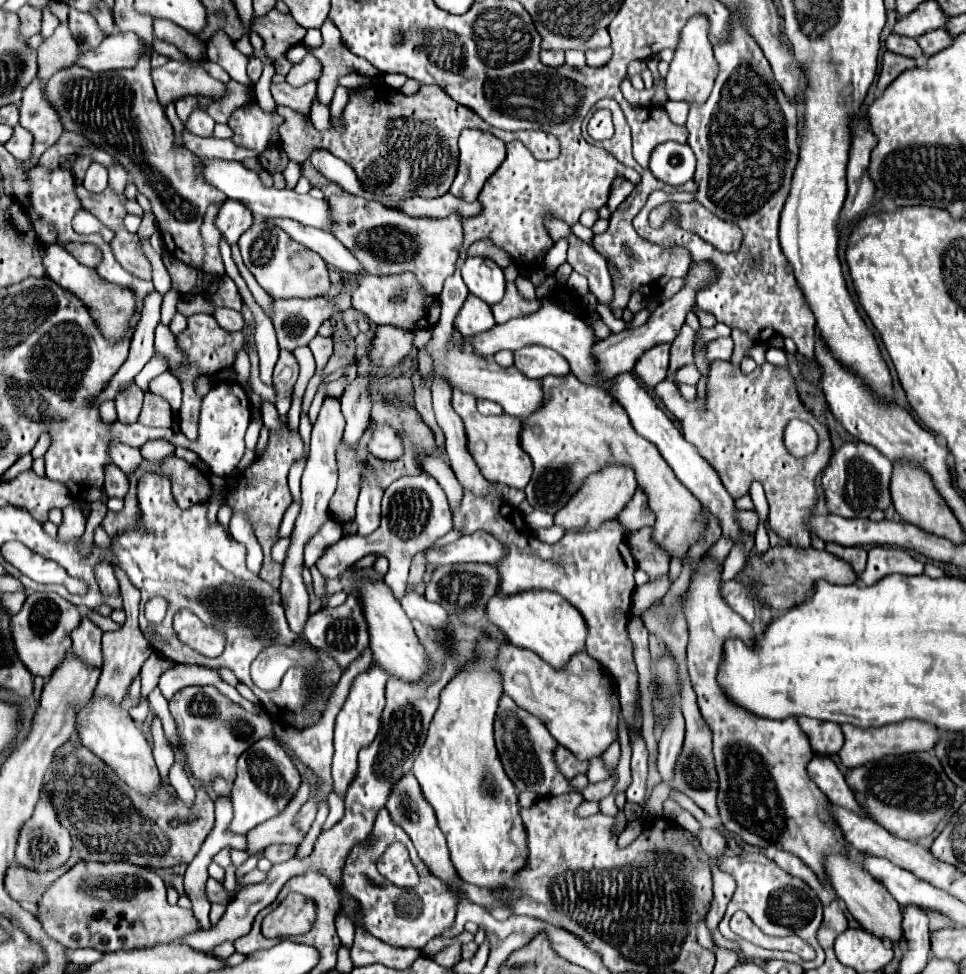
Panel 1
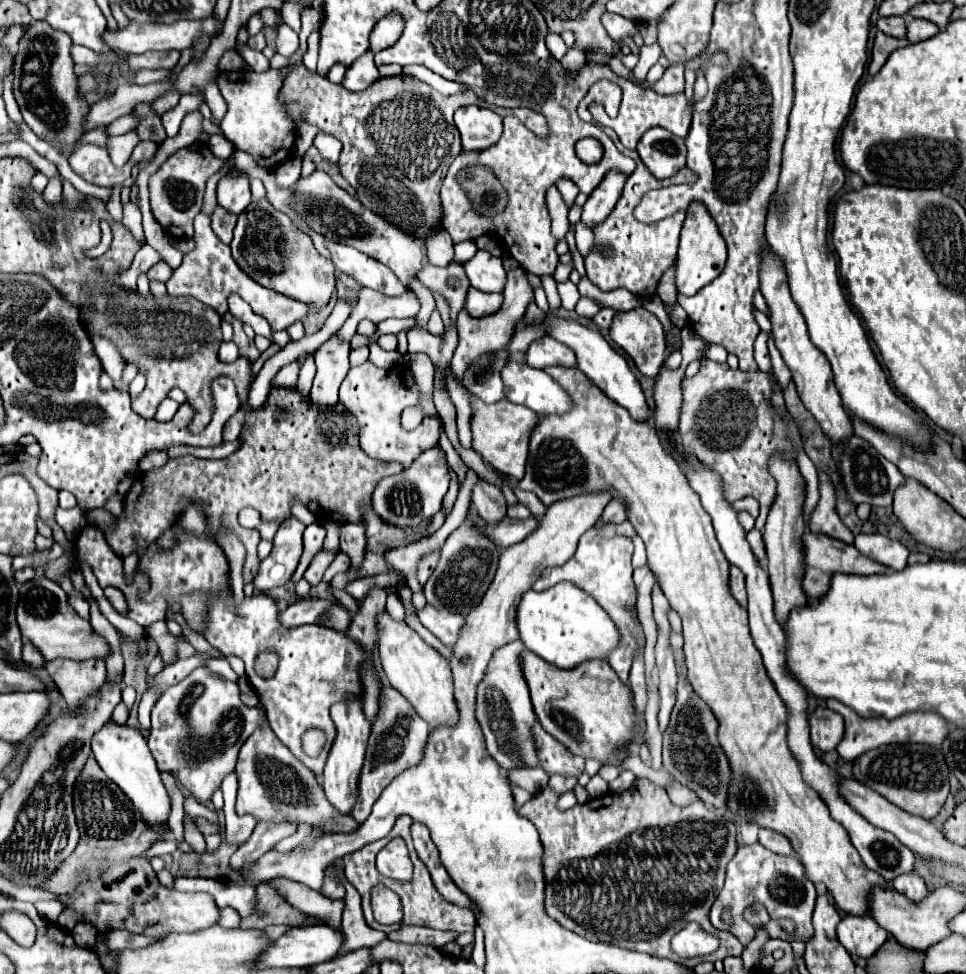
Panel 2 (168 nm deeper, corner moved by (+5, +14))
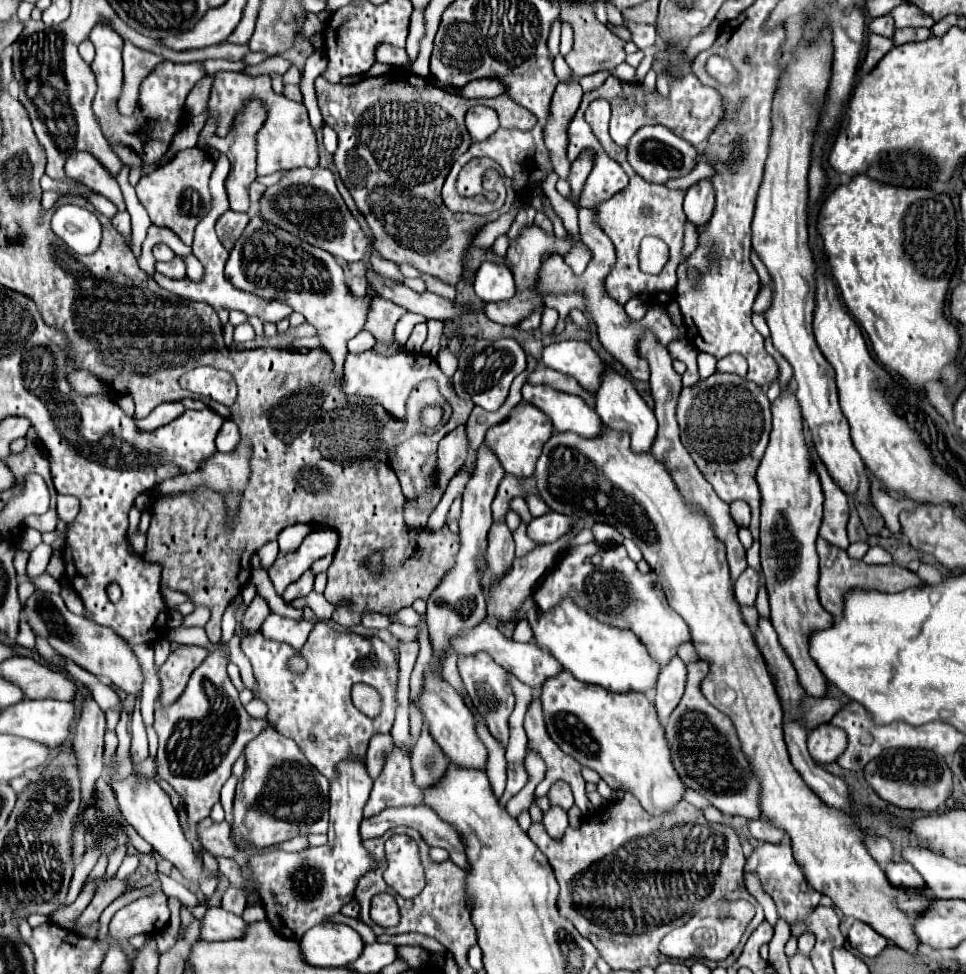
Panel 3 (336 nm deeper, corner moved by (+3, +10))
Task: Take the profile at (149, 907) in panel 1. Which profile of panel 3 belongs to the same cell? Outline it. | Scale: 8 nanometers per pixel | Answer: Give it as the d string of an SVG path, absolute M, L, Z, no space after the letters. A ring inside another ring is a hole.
M209 906L205 916L201 918L201 940L229 940L239 938L245 930L245 922L241 916L225 912L223 908Z

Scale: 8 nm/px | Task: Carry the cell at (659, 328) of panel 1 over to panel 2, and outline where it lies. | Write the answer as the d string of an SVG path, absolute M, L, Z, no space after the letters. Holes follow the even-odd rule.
M691 202L687 208L687 218L681 230L681 244L679 244L679 258L677 258L677 288L681 294L695 294L705 284L715 280L727 260L725 240L713 222L711 214L701 202Z

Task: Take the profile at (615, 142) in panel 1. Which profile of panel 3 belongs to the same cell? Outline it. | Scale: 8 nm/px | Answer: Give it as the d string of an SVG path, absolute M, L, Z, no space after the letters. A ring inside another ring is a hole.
M605 98L593 100L589 104L589 108L585 110L585 120L593 128L593 134L599 138L599 142L603 144L607 154L613 160L617 160L631 178L627 188L623 188L611 200L601 202L599 208L597 208L599 226L611 238L611 242L615 244L615 250L617 250L615 270L611 270L609 276L605 278L605 292L607 292L607 296L617 300L619 304L625 304L631 298L641 298L647 306L665 306L671 300L671 296L675 292L675 286L677 286L677 276L675 276L677 266L683 262L681 248L683 248L683 232L685 232L687 218L683 214L681 204L683 204L683 198L685 198L685 190L673 190L673 188L667 188L667 186L649 184L647 180L639 178L639 174L635 174L635 170L631 170L631 164L625 158L627 150L617 146L609 136L609 116L611 116L611 106ZM645 236L657 236L657 238L665 240L665 244L671 250L669 264L665 264L665 268L657 276L655 274L645 274L639 268L639 244Z

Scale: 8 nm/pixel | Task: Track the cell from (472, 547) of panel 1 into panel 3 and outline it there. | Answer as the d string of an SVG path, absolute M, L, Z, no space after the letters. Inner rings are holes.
M547 512L539 518L533 518L527 526L527 536L535 542L535 544L547 544L547 542L555 542L557 538L561 538L563 534L567 534L571 528L571 518L567 518L565 514L555 514L555 512Z

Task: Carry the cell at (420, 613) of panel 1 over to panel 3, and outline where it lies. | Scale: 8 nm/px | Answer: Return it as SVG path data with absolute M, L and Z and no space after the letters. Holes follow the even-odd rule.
M485 620L479 624L479 626L473 626L471 630L461 630L455 638L451 638L451 648L455 650L455 654L459 656L467 656L467 654L477 654L477 652L487 652L491 654L491 658L495 662L499 662L503 668L511 670L511 674L515 674L521 682L529 684L531 688L539 688L543 684L545 678L549 676L555 676L559 674L563 668L559 662L555 662L555 658L541 650L539 646L535 644L519 644L519 642L513 642L509 638L505 638L503 634L499 634L499 630L491 624L487 624Z

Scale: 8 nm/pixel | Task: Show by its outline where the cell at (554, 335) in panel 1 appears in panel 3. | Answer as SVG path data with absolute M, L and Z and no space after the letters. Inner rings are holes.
M603 362L603 380L595 392L597 398L597 414L601 416L603 424L615 428L615 430L625 430L631 434L631 448L635 452L647 452L655 440L657 434L657 420L653 410L645 404L645 400L639 396L639 392L635 390L633 382L629 378L625 378L623 374L619 374L613 366L609 366L607 362Z

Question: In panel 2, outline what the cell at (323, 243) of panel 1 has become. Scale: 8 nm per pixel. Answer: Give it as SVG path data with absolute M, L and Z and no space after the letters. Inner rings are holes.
M329 242L329 252L335 268L347 276L353 276L361 286L373 288L387 296L401 296L409 292L407 286L397 282L397 276L381 262L353 250L349 246L341 246L337 242Z

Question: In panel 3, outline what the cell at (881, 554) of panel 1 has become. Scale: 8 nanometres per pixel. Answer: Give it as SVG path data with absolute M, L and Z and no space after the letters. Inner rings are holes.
M871 546L863 556L865 564L891 564L893 556L883 546Z

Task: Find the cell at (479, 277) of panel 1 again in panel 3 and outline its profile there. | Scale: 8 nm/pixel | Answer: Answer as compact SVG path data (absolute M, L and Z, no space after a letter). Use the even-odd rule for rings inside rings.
M483 262L479 266L473 288L483 302L499 302L515 296L515 282L511 270L495 262Z

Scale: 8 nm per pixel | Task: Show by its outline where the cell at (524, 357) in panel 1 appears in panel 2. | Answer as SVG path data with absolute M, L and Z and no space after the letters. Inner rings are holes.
M543 336L535 340L527 350L527 364L533 368L547 368L547 366L577 366L577 356L573 350L551 336Z

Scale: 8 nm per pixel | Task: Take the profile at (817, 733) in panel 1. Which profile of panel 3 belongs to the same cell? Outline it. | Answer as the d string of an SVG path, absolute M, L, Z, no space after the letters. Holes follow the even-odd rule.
M821 724L809 732L807 746L817 764L829 764L847 748L847 734L833 724Z

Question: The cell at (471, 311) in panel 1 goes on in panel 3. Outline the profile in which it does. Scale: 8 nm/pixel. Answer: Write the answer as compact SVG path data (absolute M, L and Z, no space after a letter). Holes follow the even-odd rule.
M519 292L515 298L509 298L507 302L485 302L483 314L505 326L515 326L523 318L527 318L539 304L543 304L541 296L535 292Z

